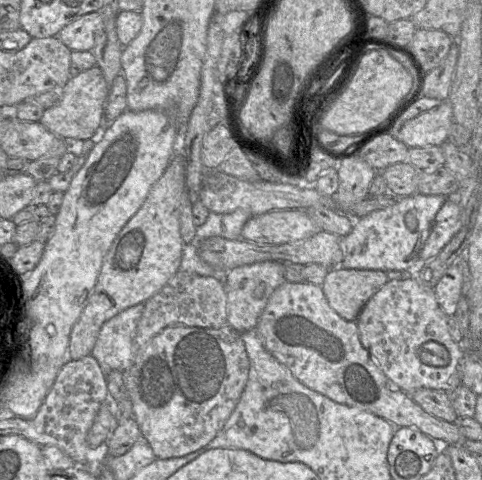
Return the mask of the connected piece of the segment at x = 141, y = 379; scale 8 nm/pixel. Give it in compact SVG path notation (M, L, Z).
M180 324L169 326L155 335L144 348L138 351L134 363L123 373L127 396L131 400L134 418L139 425L142 438L148 442L156 458L169 459L199 450L215 438L230 417L244 390L248 380L249 359L241 334L228 324L219 328L190 327Z

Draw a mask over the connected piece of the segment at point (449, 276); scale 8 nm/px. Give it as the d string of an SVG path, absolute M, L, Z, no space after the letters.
M452 264L434 287L437 302L443 312L452 317L462 296L462 273L457 264Z

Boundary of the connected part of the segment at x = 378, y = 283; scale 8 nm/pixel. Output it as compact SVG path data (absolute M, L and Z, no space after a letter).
M330 268L321 285L331 308L347 321L357 318L367 301L382 287L388 273L382 270Z

